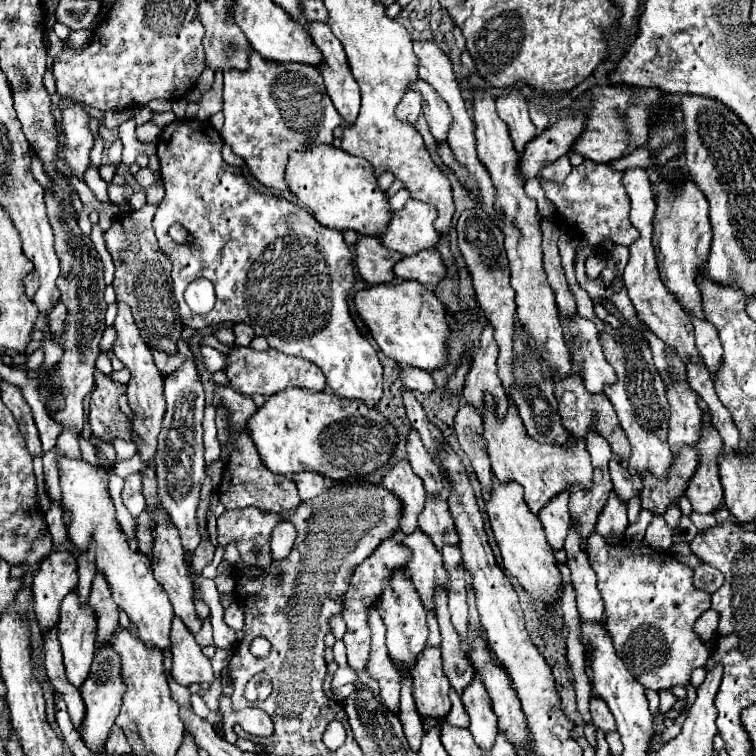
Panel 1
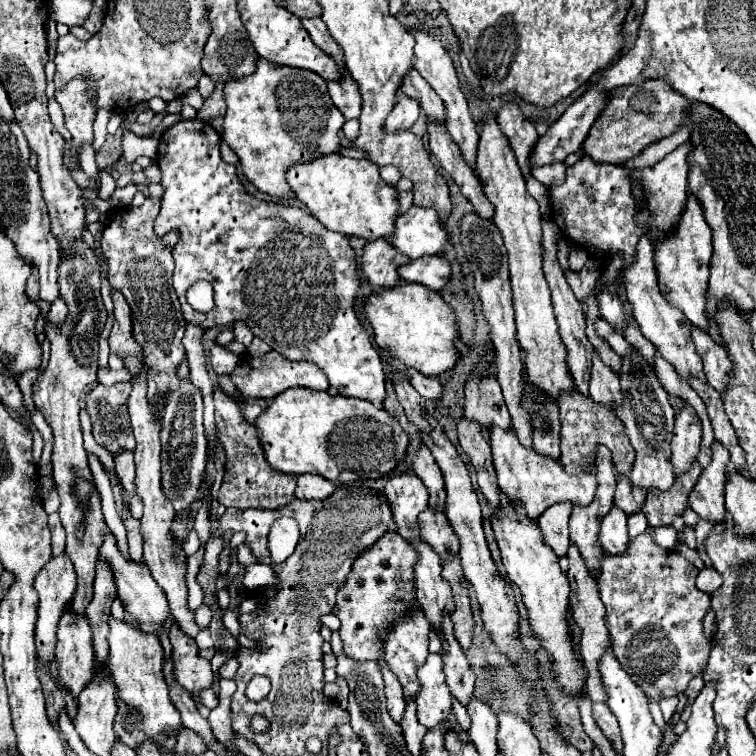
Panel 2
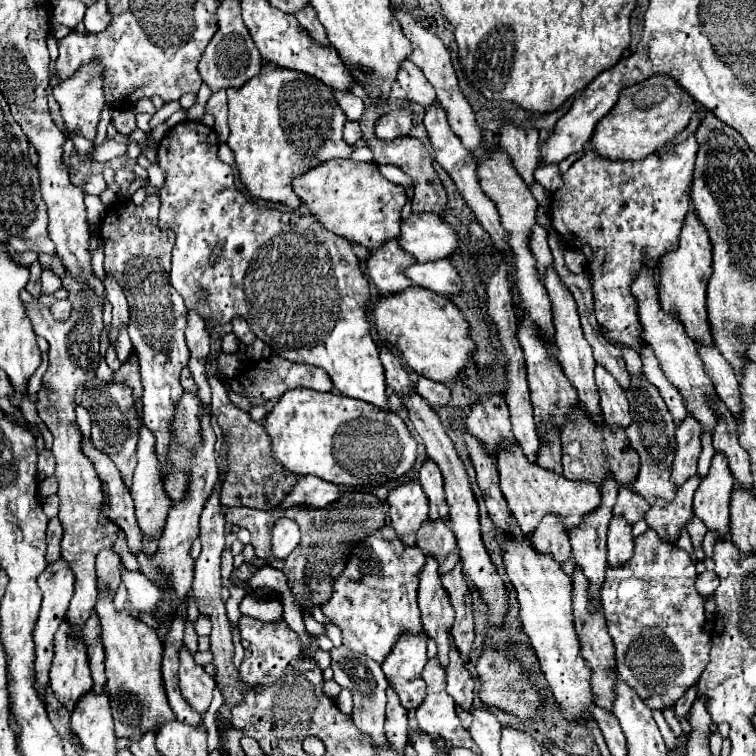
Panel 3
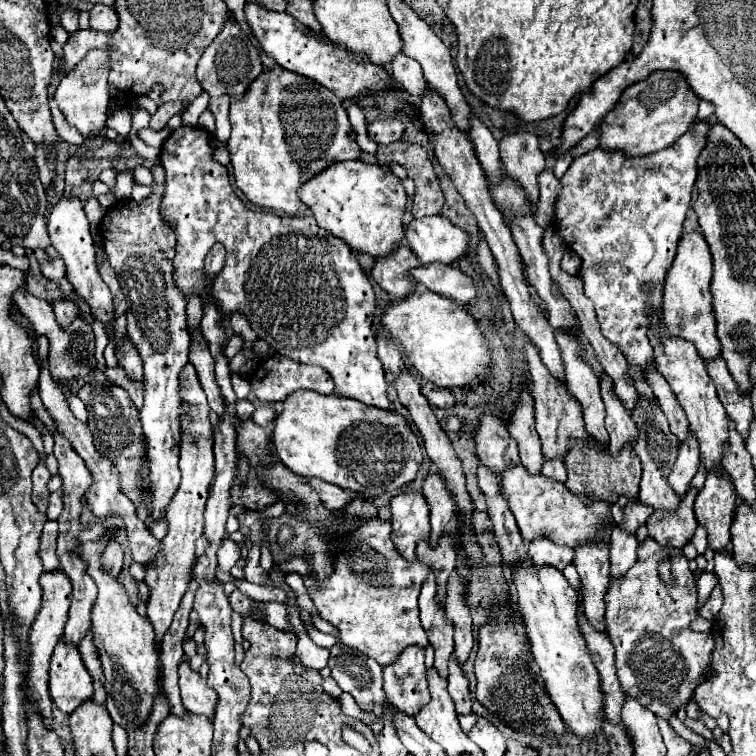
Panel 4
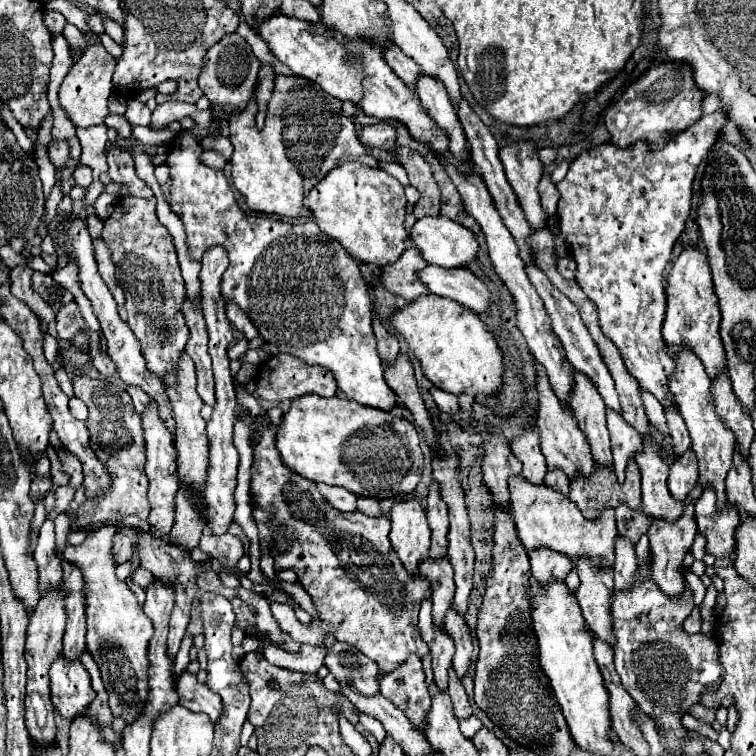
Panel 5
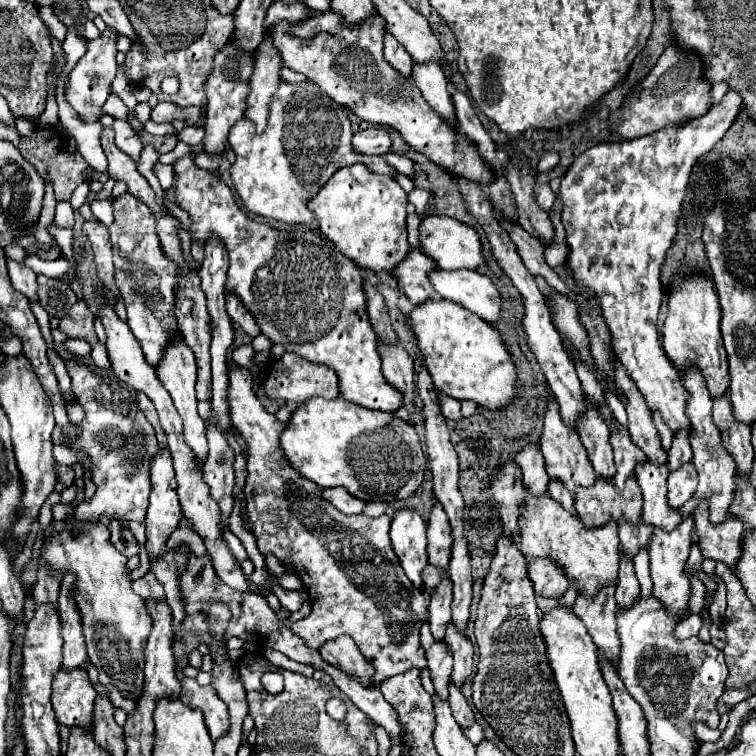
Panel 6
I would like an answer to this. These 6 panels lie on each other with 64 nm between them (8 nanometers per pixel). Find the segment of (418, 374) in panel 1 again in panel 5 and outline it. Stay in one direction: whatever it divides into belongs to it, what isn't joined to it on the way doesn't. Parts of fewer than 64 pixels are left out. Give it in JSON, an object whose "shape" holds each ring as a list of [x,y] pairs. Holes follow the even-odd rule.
{"shape":[[[434,386],[428,390],[428,394],[432,396],[432,400],[436,402],[436,406],[438,406],[438,410],[440,410],[440,412],[454,414],[454,412],[458,410],[458,398],[456,398],[456,394],[444,392],[444,390],[434,388]]]}

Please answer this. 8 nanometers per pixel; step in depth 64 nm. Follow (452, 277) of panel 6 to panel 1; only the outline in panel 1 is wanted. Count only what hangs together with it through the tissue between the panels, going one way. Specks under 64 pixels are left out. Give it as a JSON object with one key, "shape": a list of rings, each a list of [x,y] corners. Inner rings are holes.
{"shape":[[[428,250],[428,252],[418,252],[416,256],[404,256],[400,262],[396,262],[394,274],[398,278],[416,280],[432,288],[444,278],[446,268],[442,264],[440,254],[434,250]]]}

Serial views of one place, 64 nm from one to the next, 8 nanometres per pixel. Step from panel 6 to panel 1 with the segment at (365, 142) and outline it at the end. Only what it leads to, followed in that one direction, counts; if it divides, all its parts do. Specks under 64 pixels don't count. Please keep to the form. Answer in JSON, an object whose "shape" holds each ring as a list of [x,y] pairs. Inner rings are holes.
{"shape":[[[406,92],[396,108],[396,116],[406,122],[416,122],[418,114],[422,112],[422,96],[420,92]]]}

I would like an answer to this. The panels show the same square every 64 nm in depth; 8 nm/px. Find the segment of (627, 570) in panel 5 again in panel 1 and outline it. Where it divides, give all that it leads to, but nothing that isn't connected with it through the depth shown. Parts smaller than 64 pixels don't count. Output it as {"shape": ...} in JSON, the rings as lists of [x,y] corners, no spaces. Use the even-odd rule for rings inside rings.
{"shape":[[[612,490],[612,496],[608,496],[608,502],[598,516],[596,532],[606,538],[606,536],[612,536],[612,534],[624,534],[626,526],[628,526],[626,502],[620,500],[620,496],[616,496],[616,492]]]}

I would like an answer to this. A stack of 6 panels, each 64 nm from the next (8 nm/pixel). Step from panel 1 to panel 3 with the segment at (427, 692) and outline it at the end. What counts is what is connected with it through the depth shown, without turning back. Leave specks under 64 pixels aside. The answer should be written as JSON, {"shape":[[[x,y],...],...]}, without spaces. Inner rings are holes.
{"shape":[[[430,658],[424,666],[422,678],[428,686],[424,704],[416,708],[418,726],[432,738],[442,736],[446,740],[446,746],[464,746],[474,752],[478,752],[474,740],[468,736],[468,730],[462,728],[460,718],[456,716],[456,704],[452,696],[446,692],[446,678],[444,668],[438,658]]]}

